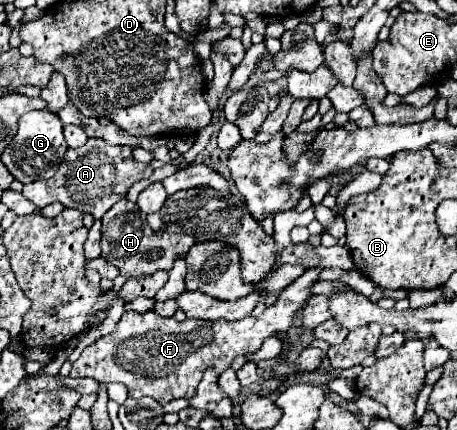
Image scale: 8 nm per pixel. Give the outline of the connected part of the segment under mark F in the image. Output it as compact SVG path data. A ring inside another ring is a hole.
M307 269L297 281L285 287L279 299L259 317L249 315L239 321L185 319L179 323L173 317L157 315L154 310L143 315L133 310L125 311L111 335L101 337L81 353L73 363L71 377L93 377L99 383L123 383L129 389L129 397L153 397L161 405L179 397L191 399L209 365L223 373L231 367L235 357L259 351L267 337L289 333L293 315L303 309L313 295L311 287L319 281L319 273L321 269Z

